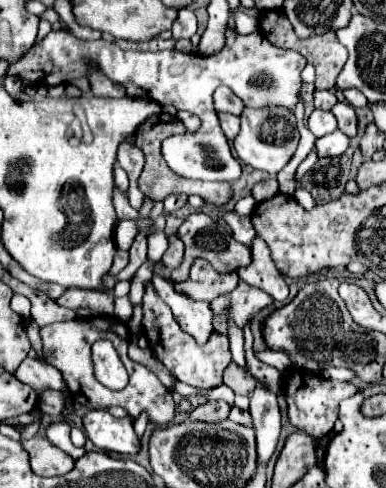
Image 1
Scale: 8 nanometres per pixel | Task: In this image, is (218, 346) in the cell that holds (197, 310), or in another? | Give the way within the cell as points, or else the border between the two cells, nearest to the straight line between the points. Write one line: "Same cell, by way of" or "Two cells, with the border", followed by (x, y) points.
Two cells, with the border (160, 297), (160, 300), (163, 300), (164, 304), (171, 309), (172, 316), (183, 328), (183, 331), (195, 338), (197, 345), (205, 346), (215, 332)

